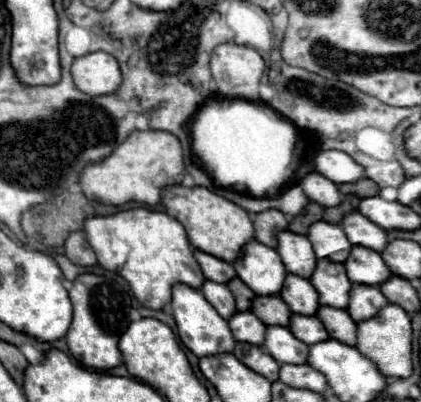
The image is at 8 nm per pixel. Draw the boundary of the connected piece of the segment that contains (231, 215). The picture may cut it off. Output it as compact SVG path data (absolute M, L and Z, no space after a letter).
M179 184L167 186L161 194L161 204L173 218L177 218L185 226L193 248L213 254L225 262L235 262L243 246L255 236L249 212L207 188L201 188L201 186L185 188Z

